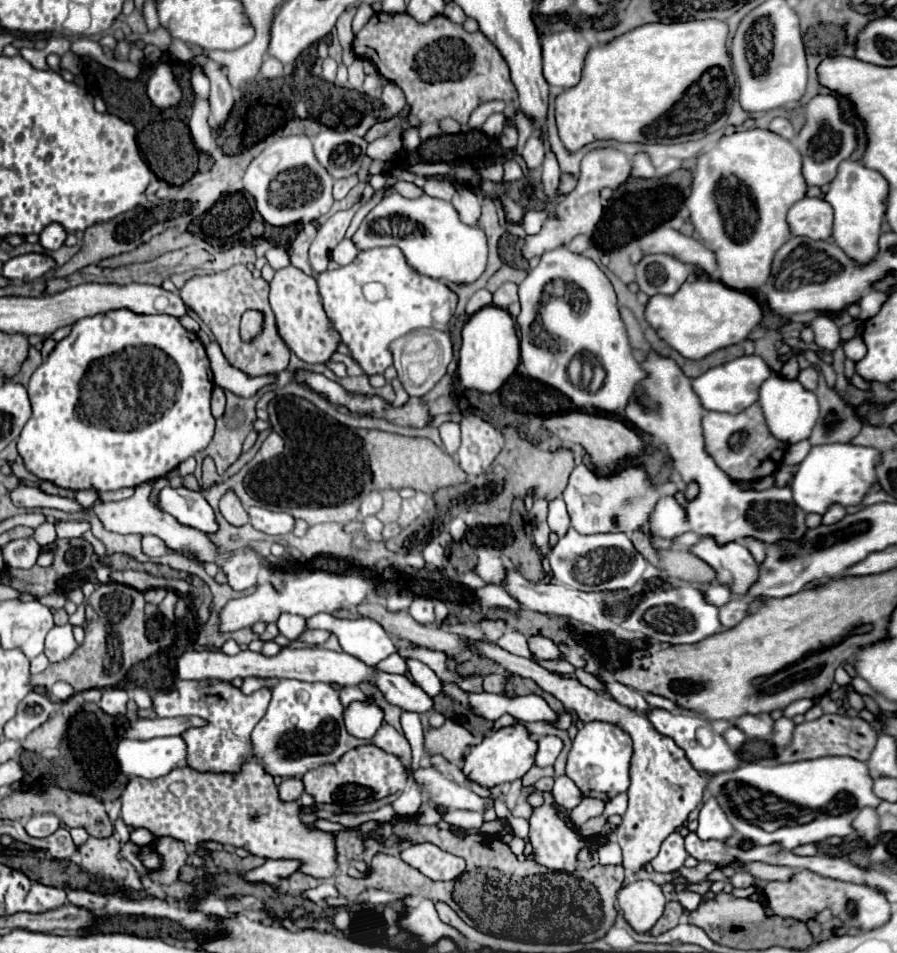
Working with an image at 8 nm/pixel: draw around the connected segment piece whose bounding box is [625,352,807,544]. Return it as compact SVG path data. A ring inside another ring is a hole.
M649 352L641 362L641 368L647 372L647 376L635 386L635 396L631 396L625 408L625 416L633 426L651 434L667 448L669 456L673 458L673 468L681 474L683 482L695 480L701 486L699 496L693 502L687 502L691 530L701 536L713 536L719 544L741 540L745 536L753 536L765 544L777 542L781 538L803 538L807 532L805 512L793 502L789 486L761 492L741 490L741 486L733 482L723 470L719 470L713 458L703 450L701 418L705 410L691 388L691 380L683 376L675 360Z

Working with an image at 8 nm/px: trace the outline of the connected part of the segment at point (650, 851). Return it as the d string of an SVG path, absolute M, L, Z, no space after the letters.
M473 642L473 644L479 648L481 656L495 660L501 668L505 668L521 678L531 678L533 682L537 682L545 692L549 692L557 700L561 700L567 710L573 710L581 722L595 722L595 720L609 722L609 724L619 726L623 732L627 732L631 736L633 758L631 758L631 772L629 772L631 786L627 792L629 808L623 814L623 822L617 828L615 836L623 850L625 870L637 872L641 866L651 862L657 856L663 840L671 832L675 832L703 800L703 794L707 788L707 776L703 776L701 772L691 768L691 762L687 760L685 752L669 736L659 736L659 732L655 732L655 728L651 728L651 722L645 716L629 710L627 706L621 706L611 696L589 690L577 678L565 678L557 672L545 670L535 660L509 654L509 652L501 650L497 644L485 644L485 642Z

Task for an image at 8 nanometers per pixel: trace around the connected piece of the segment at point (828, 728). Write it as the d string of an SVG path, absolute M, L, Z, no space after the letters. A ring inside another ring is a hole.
M823 714L813 722L803 722L795 726L791 744L785 746L775 756L775 762L785 764L785 762L799 762L799 760L811 760L811 758L823 758L823 756L851 756L855 760L867 762L875 748L875 740L877 740L877 732L869 722L861 718L839 716L839 714Z

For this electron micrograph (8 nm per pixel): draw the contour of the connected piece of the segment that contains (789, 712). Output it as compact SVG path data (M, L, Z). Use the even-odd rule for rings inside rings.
M795 700L795 702L791 702L791 704L783 710L783 716L793 718L793 716L797 716L797 714L805 714L813 704L815 704L813 700Z

